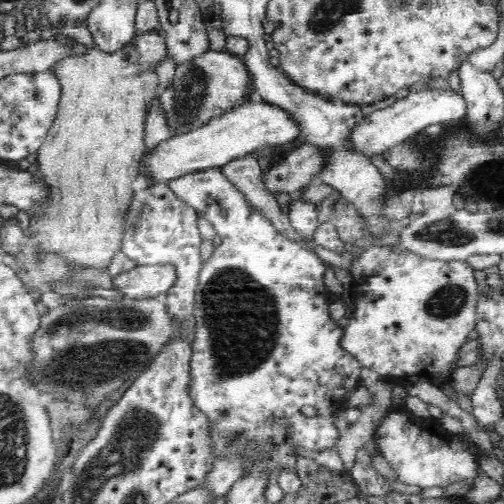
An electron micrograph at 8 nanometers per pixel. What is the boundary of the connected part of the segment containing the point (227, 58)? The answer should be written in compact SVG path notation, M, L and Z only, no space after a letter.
M226 50L212 51L202 57L195 58L192 65L176 67L174 82L170 89L160 90L160 101L165 109L171 129L176 128L178 117L196 129L214 118L238 107L245 100L246 84L249 70L243 57L231 54Z

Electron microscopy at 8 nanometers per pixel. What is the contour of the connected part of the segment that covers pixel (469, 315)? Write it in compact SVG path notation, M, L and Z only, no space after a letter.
M371 245L348 269L352 275L350 291L356 310L343 333L342 346L362 367L371 369L390 382L408 389L416 382L430 382L437 387L450 383L455 370L458 350L476 327L479 299L474 270L463 259L432 259L395 248Z

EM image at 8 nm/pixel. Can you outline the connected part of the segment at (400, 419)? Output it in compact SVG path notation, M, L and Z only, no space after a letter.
M390 409L377 429L374 441L400 482L419 488L446 487L460 481L467 481L471 486L479 466L480 452L469 450L461 436L447 431L432 432L434 440L420 440L422 432L430 432L434 421L432 416L428 420L422 420L422 417L417 418L406 409Z

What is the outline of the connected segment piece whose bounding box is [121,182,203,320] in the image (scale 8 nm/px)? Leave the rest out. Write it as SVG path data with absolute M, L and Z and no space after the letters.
M167 182L151 187L139 185L127 212L126 234L122 241L121 250L138 266L173 264L176 267L176 282L164 298L171 308L171 314L179 320L188 320L189 315L193 314L199 273L203 265L200 261L203 238L198 231L196 220L196 210L176 197L168 188Z

